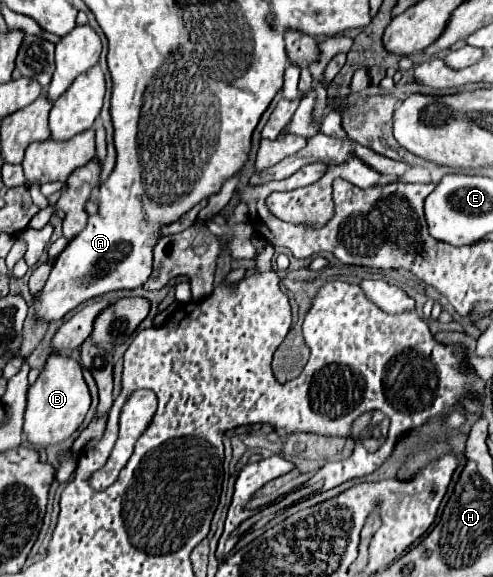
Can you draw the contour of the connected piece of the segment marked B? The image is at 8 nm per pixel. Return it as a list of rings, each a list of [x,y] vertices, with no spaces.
[[[59,353],[49,355],[45,369],[27,391],[27,409],[23,419],[23,433],[27,443],[47,447],[65,441],[83,423],[89,405],[91,405],[91,395],[81,375],[81,365],[73,357],[63,357]]]

